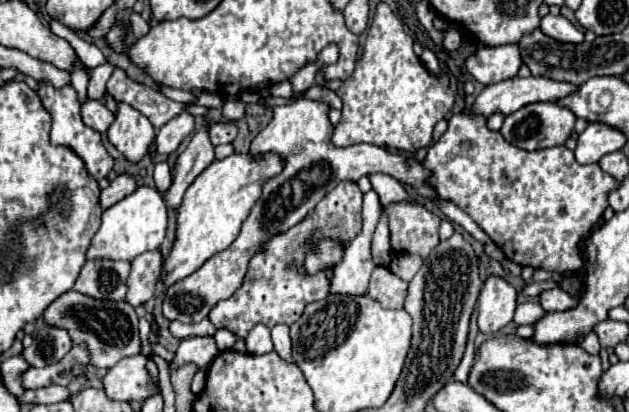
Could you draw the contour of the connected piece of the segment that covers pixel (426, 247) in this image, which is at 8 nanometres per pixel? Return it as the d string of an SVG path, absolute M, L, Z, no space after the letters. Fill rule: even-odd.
M392 203L386 207L390 217L390 243L396 253L416 253L422 259L438 245L440 217L422 205Z

